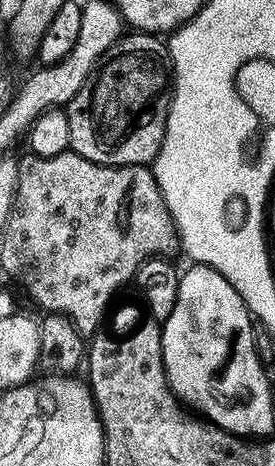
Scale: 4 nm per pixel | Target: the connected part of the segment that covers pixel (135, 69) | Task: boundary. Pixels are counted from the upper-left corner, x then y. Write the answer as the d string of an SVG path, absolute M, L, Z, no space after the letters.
M127 33L108 49L89 73L77 97L67 102L70 150L100 167L141 167L154 164L167 128L173 94L173 68L166 42L155 33Z

